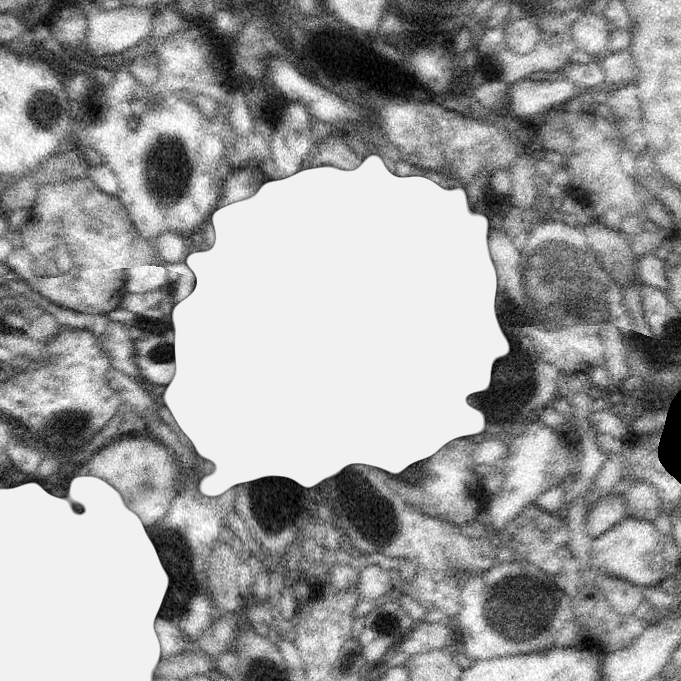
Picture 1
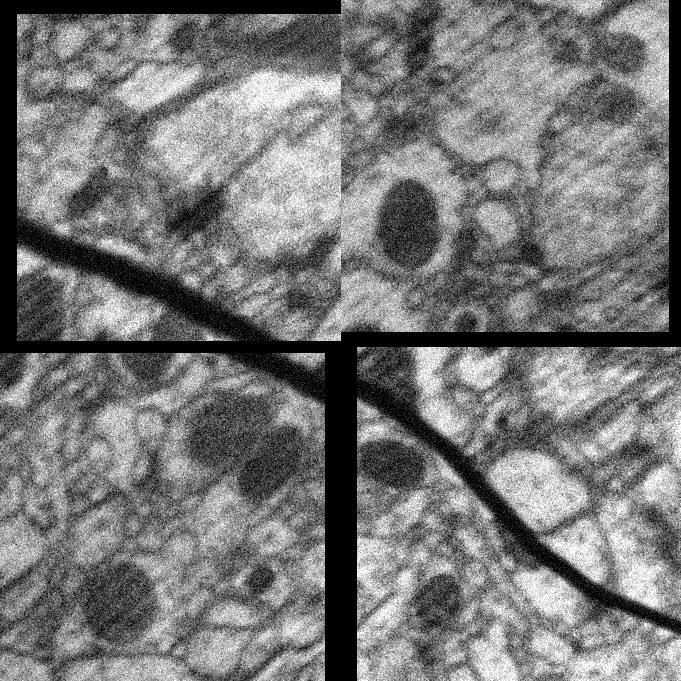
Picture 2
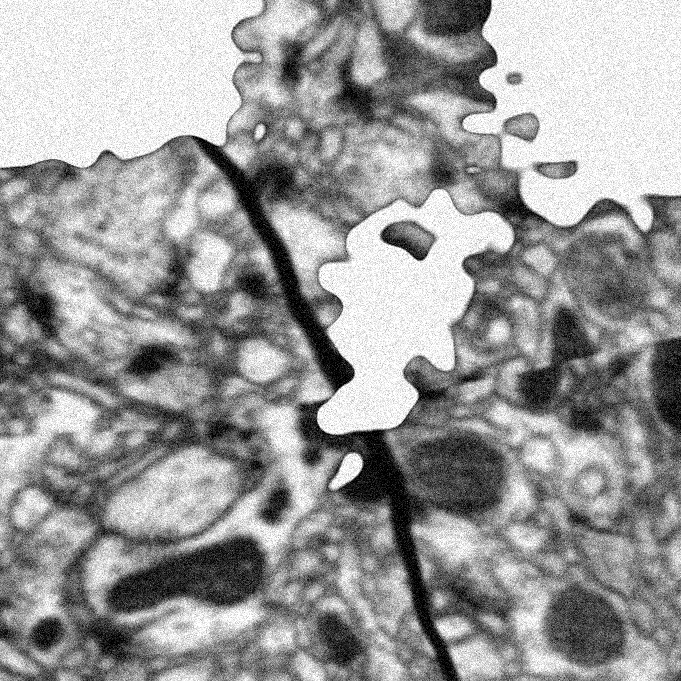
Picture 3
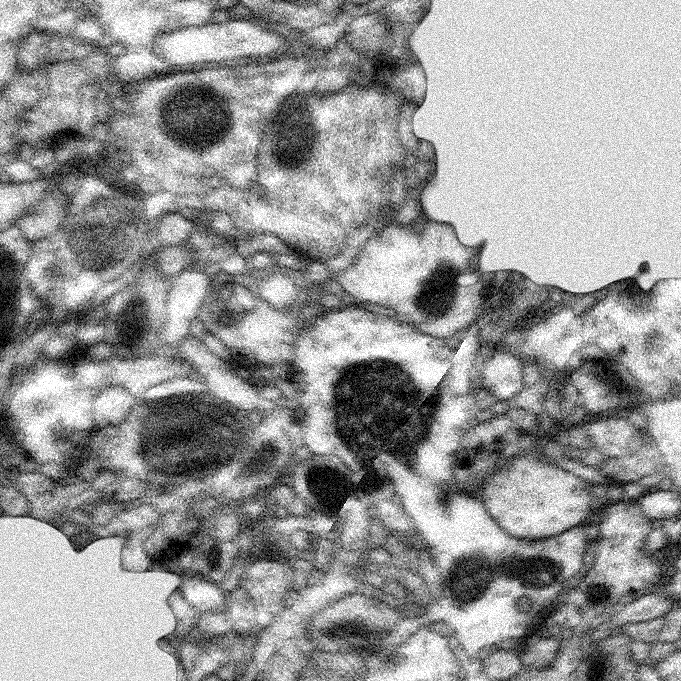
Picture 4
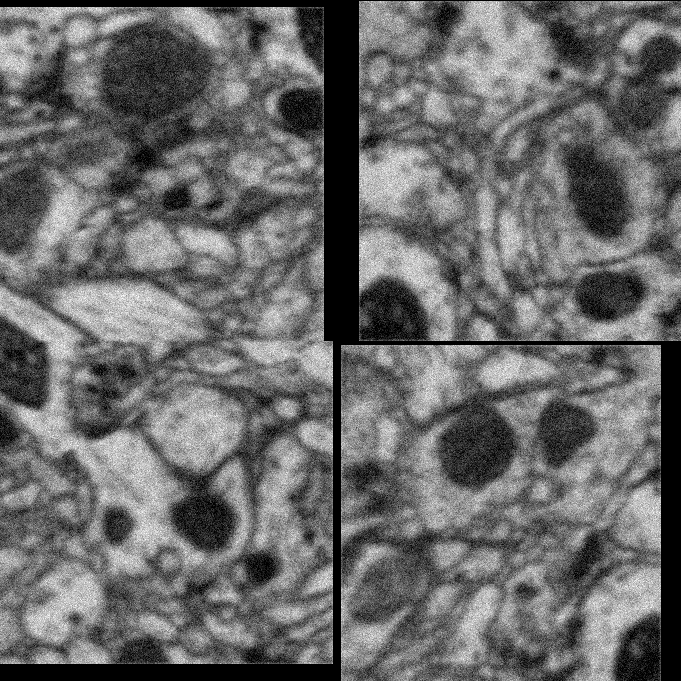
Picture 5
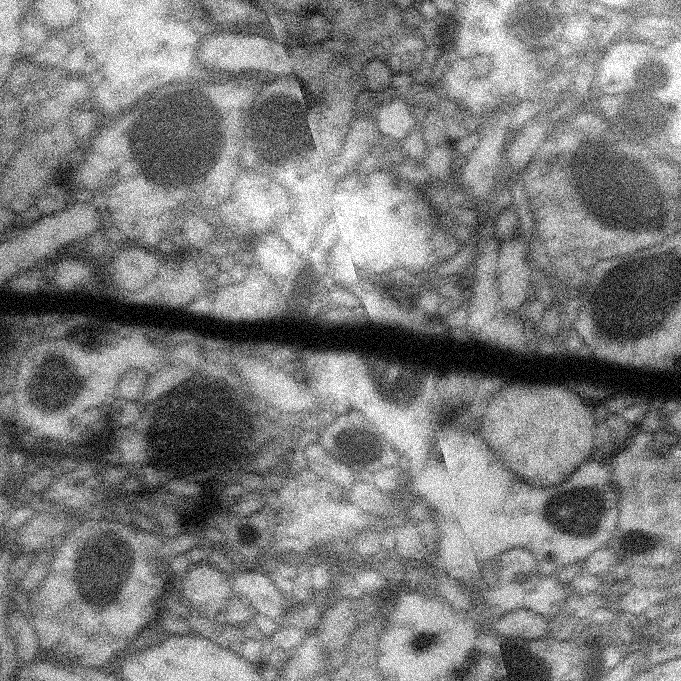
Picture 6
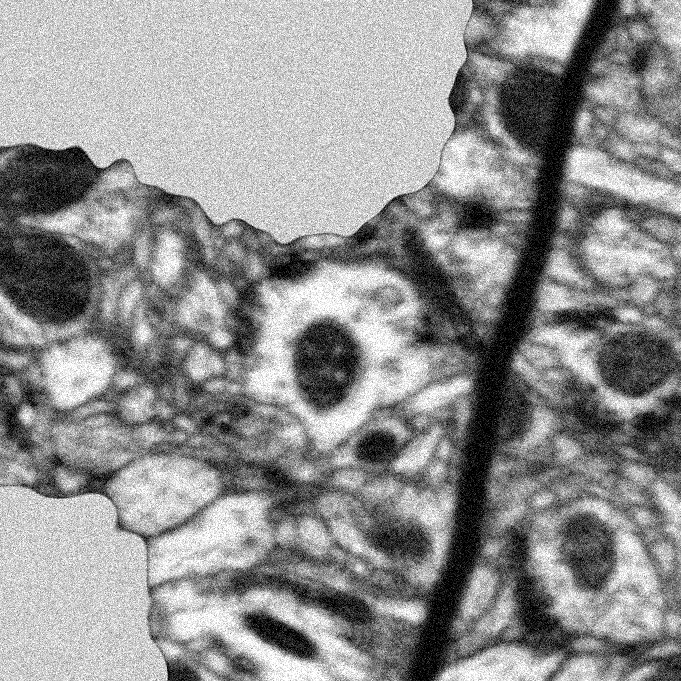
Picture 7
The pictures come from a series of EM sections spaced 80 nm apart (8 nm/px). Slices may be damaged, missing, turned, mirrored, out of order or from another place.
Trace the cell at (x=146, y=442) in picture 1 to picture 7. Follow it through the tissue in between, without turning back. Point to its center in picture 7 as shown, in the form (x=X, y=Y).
(x=154, y=495)

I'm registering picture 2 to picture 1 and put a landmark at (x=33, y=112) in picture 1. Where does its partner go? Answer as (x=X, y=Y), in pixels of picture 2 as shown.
(x=630, y=49)

